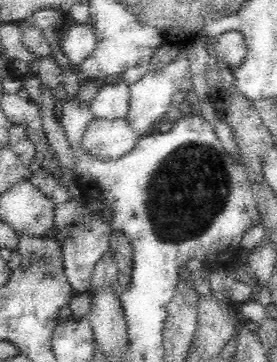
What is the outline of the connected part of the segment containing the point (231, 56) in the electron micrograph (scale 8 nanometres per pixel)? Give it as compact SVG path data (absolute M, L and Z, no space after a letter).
M228 30L212 40L216 58L220 64L226 64L232 72L244 62L247 55L244 35L237 30Z

